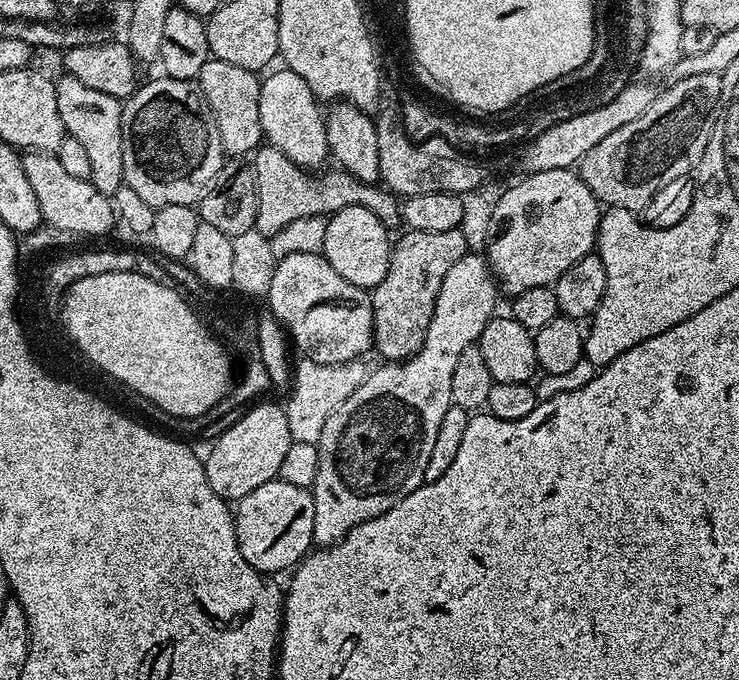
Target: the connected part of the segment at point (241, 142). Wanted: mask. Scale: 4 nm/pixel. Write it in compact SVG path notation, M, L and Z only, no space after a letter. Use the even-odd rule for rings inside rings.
M209 58L202 66L198 87L212 112L214 122L218 126L218 138L229 157L247 157L255 153L264 140L262 118L258 114L261 81L257 73L215 58Z

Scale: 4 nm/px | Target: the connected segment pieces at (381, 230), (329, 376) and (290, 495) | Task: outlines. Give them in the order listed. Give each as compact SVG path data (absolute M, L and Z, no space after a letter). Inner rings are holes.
M346 206L327 217L323 257L354 286L371 290L386 278L390 255L390 230L366 206Z
M307 358L300 359L295 365L291 392L284 404L287 425L293 441L318 444L322 426L331 413L341 405L361 385L367 376L367 367L363 361L342 364L318 364Z
M279 478L262 482L258 490L250 490L234 504L236 541L242 558L261 574L295 568L313 547L315 513L309 489L290 486Z

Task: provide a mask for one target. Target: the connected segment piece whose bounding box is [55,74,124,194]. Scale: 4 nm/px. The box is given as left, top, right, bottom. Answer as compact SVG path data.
M67 74L61 77L61 80L55 81L55 85L58 94L58 114L62 114L65 133L75 138L86 149L92 185L98 190L113 194L124 183L121 101L114 99L110 94L90 90L90 86L78 82L78 78Z

